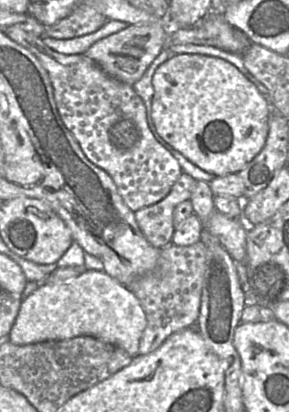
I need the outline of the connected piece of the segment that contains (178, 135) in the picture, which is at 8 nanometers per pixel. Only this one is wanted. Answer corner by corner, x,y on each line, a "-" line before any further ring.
173,54
170,58
162,63
155,71
153,78
154,94
151,104
151,116
158,134
174,149
183,154
187,159
196,164
201,169
214,174
215,176
222,176
241,171
248,162
250,162
264,147
268,131
269,131
269,115
272,110
267,96
259,92
257,87
249,81
245,75
230,62
207,55
201,54

